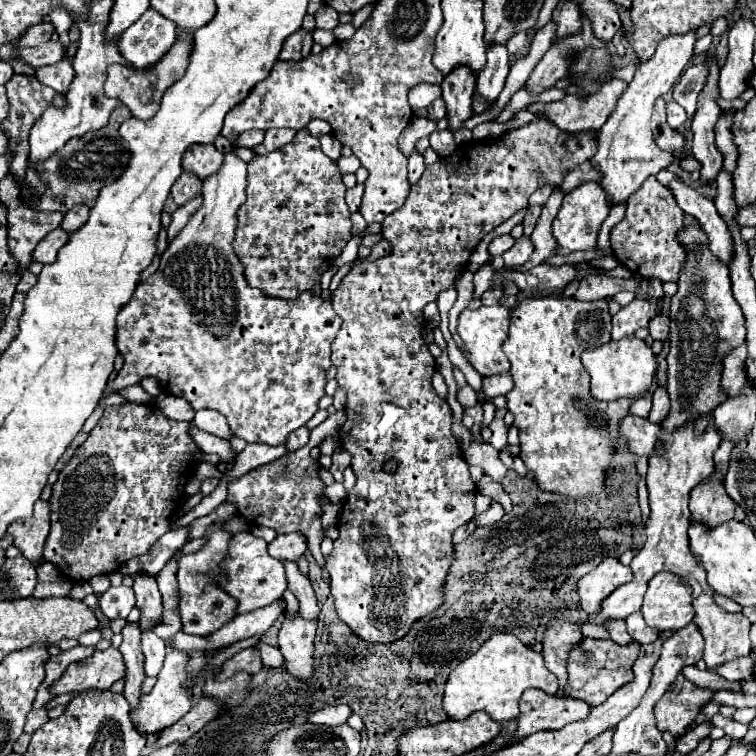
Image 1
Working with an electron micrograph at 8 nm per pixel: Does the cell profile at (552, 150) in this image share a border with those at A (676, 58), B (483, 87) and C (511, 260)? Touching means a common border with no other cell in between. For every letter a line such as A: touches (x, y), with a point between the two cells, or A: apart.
A: touches (597, 145)
B: apart
C: apart

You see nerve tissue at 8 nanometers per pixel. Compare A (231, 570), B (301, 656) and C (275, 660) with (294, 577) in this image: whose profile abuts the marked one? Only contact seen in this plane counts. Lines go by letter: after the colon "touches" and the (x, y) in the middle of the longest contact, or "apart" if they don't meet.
A: touches (285, 575)
B: touches (305, 618)
C: apart

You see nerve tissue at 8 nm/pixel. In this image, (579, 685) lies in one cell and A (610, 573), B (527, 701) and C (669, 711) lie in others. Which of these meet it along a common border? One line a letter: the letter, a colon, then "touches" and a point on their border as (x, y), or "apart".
A: apart
B: touches (579, 698)
C: apart

